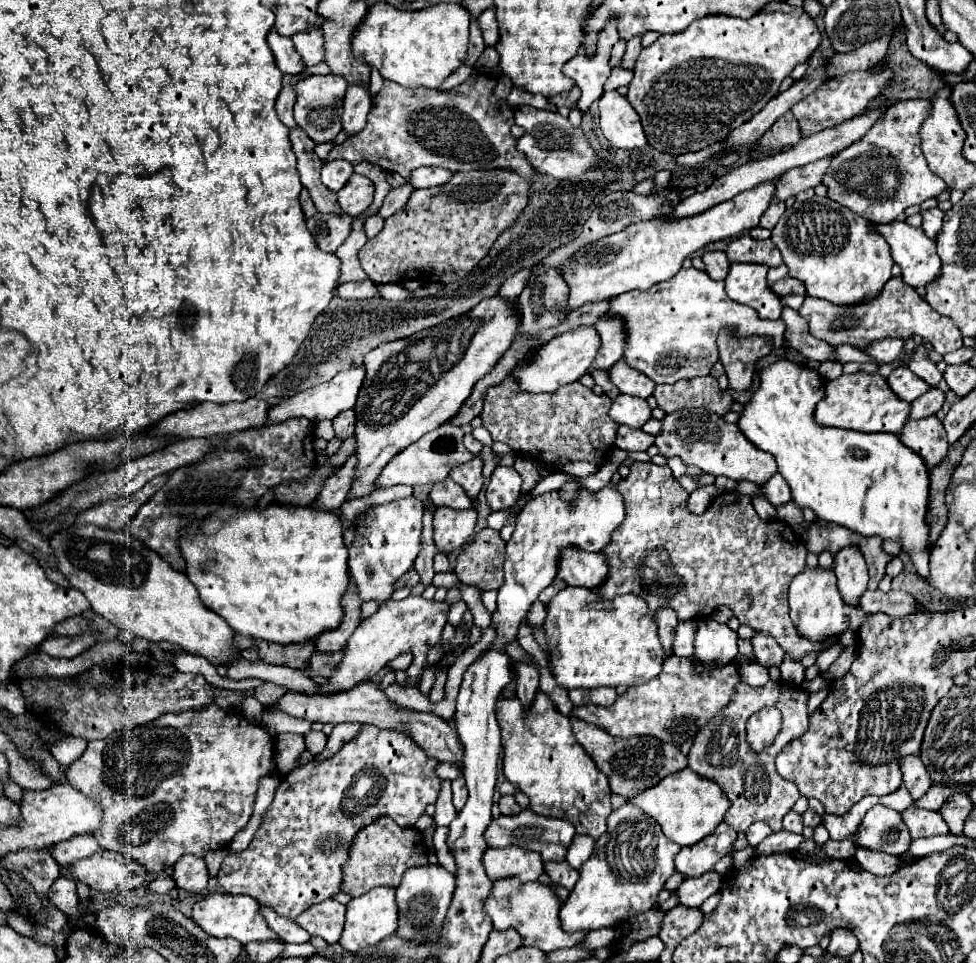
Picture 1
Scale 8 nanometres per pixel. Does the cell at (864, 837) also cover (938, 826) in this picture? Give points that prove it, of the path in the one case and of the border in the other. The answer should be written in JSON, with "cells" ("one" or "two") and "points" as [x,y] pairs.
{"cells":"two","points":[[901,813],[903,822],[905,822],[906,827],[909,829],[912,839]]}

